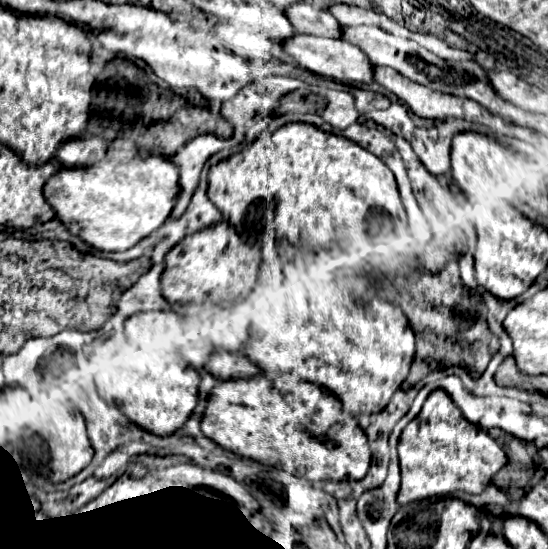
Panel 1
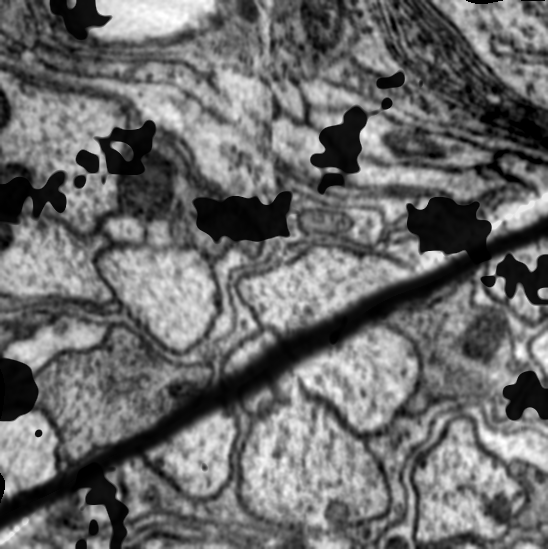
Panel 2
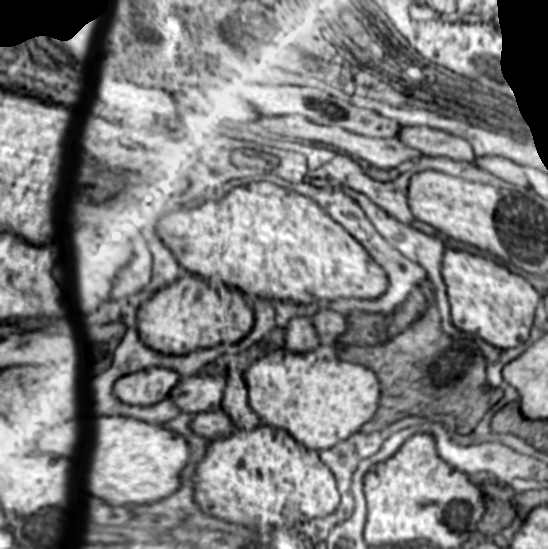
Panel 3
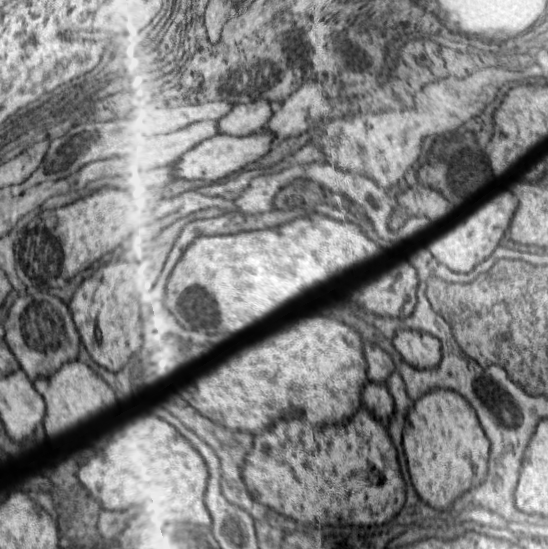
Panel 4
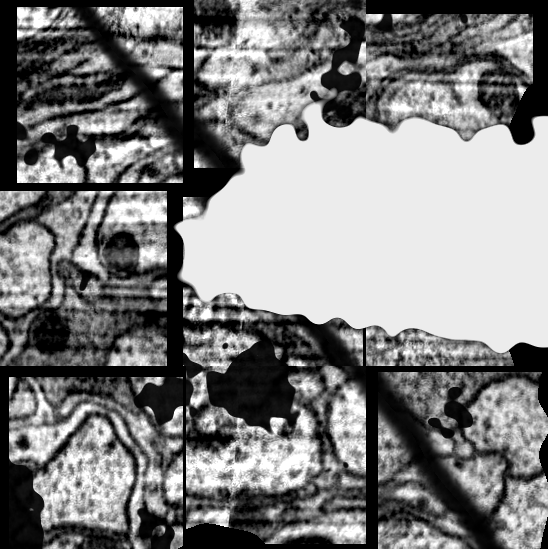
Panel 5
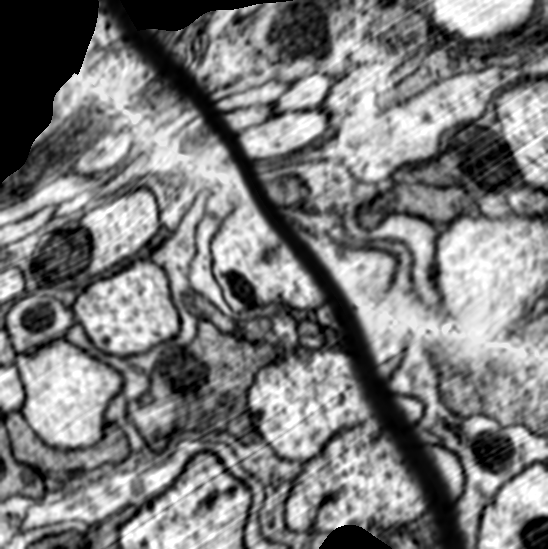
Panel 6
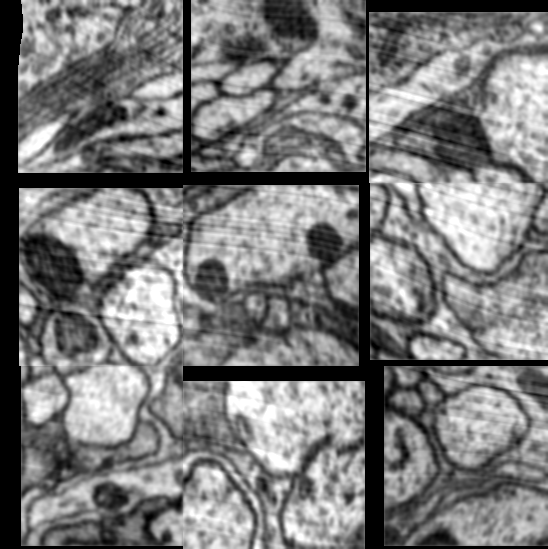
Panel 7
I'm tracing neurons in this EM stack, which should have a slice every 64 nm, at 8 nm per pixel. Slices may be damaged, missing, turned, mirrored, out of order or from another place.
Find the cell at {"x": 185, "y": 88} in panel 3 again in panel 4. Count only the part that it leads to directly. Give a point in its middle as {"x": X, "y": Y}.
{"x": 244, "y": 120}

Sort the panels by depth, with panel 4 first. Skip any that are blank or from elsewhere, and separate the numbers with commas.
4, 7, 5, 1, 6, 2, 3

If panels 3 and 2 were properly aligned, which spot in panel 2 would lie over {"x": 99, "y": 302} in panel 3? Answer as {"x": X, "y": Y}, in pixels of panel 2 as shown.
{"x": 193, "y": 343}

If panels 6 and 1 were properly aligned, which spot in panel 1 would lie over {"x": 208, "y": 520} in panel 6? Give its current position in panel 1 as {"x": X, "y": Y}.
{"x": 432, "y": 451}

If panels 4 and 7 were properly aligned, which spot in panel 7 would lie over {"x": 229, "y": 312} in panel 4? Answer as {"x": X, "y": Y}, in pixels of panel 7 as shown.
{"x": 237, "y": 277}

